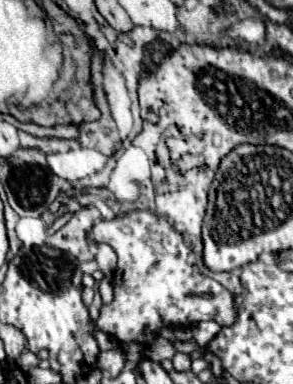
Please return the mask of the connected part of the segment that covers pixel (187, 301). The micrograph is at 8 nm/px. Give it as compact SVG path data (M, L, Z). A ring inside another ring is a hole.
M135 211L123 217L115 217L115 219L97 219L89 231L95 243L111 245L119 259L117 273L113 279L113 301L101 307L101 313L97 319L97 329L113 337L113 341L119 345L141 343L141 347L149 347L159 337L159 331L163 327L193 329L199 321L209 321L209 319L217 321L221 327L229 327L237 321L233 295L221 283L195 271L195 267L189 263L189 253L191 253L189 243L167 243L165 245L167 233L173 233L167 221L163 221L159 215L151 211Z

